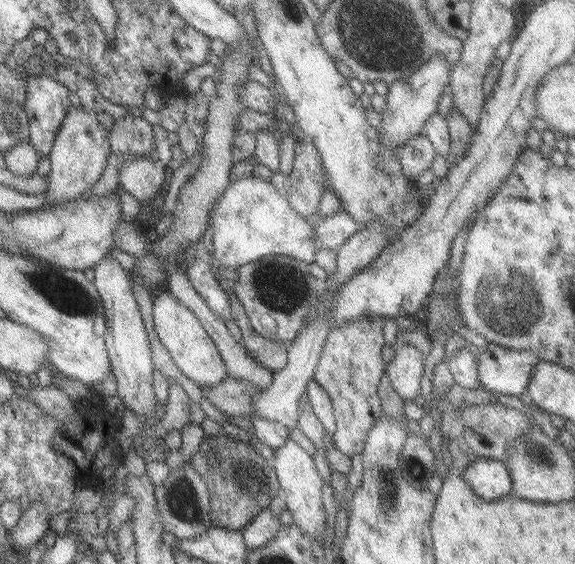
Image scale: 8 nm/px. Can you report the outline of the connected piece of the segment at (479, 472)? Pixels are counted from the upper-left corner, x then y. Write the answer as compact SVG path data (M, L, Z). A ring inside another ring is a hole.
M472 457L471 465L466 468L461 476L463 477L463 481L471 487L471 491L485 501L493 502L511 495L511 477L509 477L509 471L507 471L507 467L505 467L503 462Z

